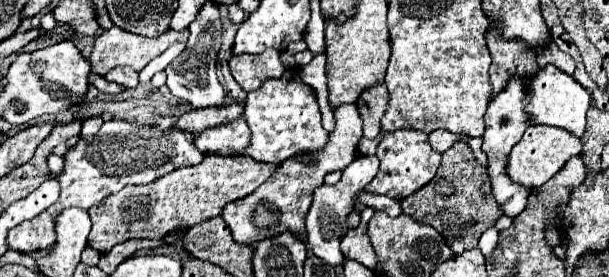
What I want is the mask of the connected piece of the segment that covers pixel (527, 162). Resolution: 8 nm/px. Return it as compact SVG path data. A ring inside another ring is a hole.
M532 125L530 129L526 129L520 143L514 145L510 155L506 157L506 161L508 161L506 173L518 185L524 185L528 189L540 187L552 175L556 175L570 157L580 155L580 153L582 153L582 141L578 137L574 137L570 131L560 129L560 127L550 127L550 125Z

